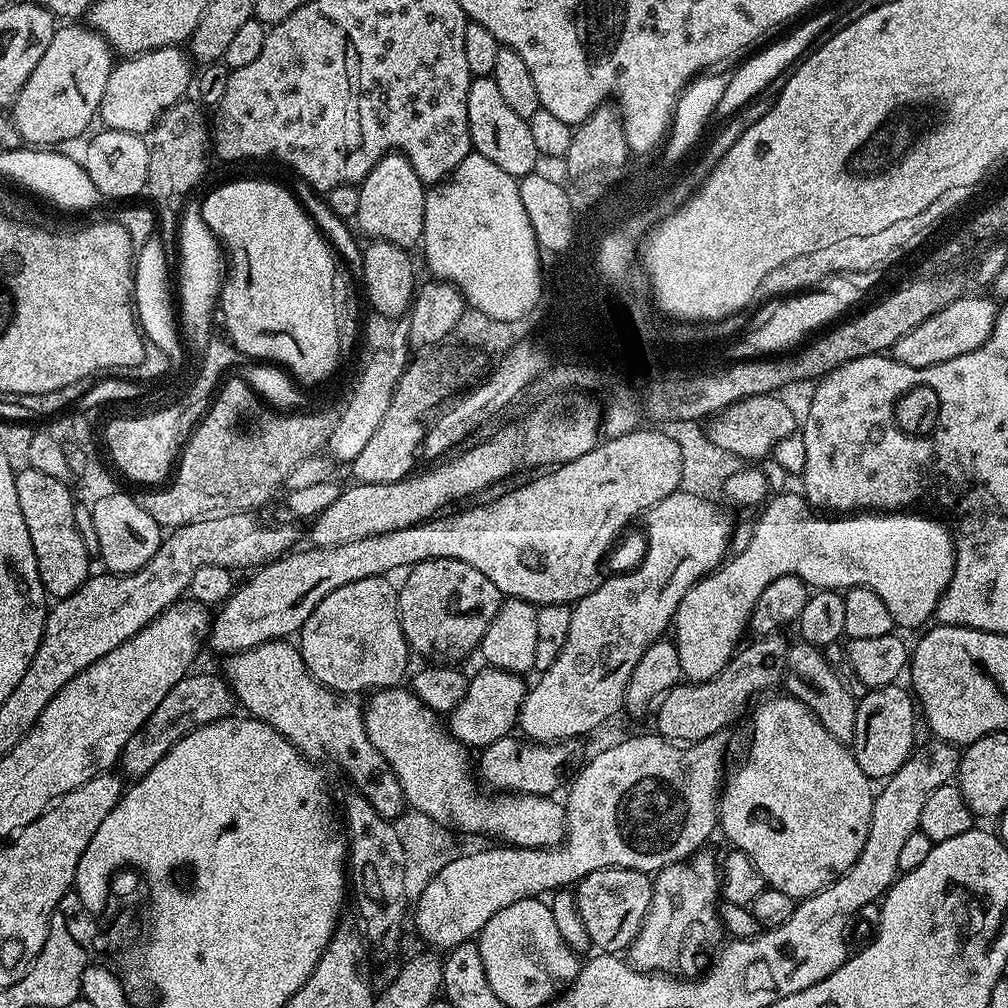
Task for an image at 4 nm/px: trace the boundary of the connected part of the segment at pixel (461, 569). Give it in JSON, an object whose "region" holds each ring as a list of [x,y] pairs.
{"region":[[[434,558],[424,560],[421,564],[413,564],[407,569],[404,585],[398,588],[400,597],[400,625],[404,637],[408,640],[408,647],[420,656],[468,656],[477,651],[490,626],[494,622],[494,614],[498,614],[502,603],[502,593],[486,574],[474,570],[461,560],[454,558]]]}

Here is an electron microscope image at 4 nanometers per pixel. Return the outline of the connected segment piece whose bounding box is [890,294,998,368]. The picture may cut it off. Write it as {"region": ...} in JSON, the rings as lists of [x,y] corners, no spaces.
{"region":[[[963,294],[944,309],[931,314],[924,322],[894,342],[890,349],[892,359],[911,368],[925,368],[950,362],[950,358],[958,358],[958,354],[970,354],[978,350],[978,346],[982,346],[982,342],[990,338],[998,311],[997,301],[991,295],[988,296]]]}

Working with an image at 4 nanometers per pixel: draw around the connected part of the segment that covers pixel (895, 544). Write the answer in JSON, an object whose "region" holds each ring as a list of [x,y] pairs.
{"region":[[[799,491],[780,492],[775,496],[776,493],[763,505],[764,513],[757,518],[748,545],[736,557],[733,555],[725,559],[716,571],[686,590],[686,598],[678,602],[674,617],[674,643],[678,650],[681,673],[689,681],[714,678],[732,661],[738,645],[745,639],[744,631],[749,631],[752,611],[762,590],[783,576],[797,576],[805,582],[813,582],[820,576],[819,587],[824,590],[872,588],[874,594],[886,602],[886,610],[890,610],[893,625],[900,627],[901,624],[904,628],[916,628],[924,623],[927,625],[936,615],[936,607],[946,586],[950,586],[956,565],[956,546],[953,535],[949,531],[947,533],[936,521],[926,516],[916,516],[920,514],[912,510],[817,514]]]}

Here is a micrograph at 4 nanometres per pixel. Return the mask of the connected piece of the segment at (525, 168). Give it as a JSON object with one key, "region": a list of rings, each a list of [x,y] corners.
{"region":[[[478,76],[473,79],[470,94],[466,98],[466,114],[475,151],[490,158],[490,162],[506,170],[506,174],[517,178],[537,171],[536,160],[541,159],[541,154],[534,146],[534,137],[530,134],[528,121],[518,118],[518,114],[510,110],[509,104],[498,91],[498,82],[494,82],[491,76]]]}

